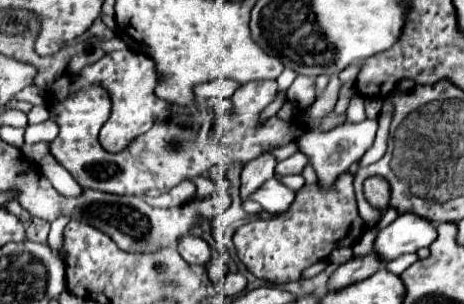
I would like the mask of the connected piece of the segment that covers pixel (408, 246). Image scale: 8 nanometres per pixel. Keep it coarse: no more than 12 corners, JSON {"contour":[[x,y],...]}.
{"contour":[[402,213],[378,231],[374,249],[390,261],[430,247],[432,221]]}

